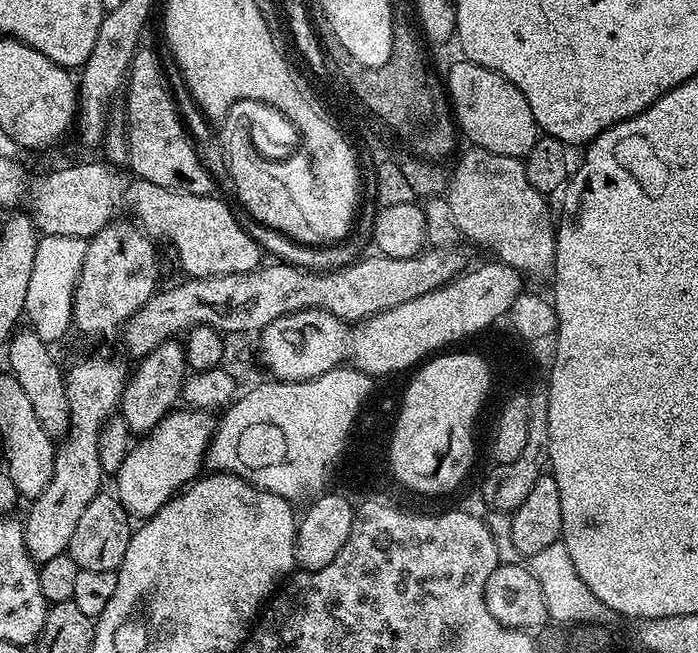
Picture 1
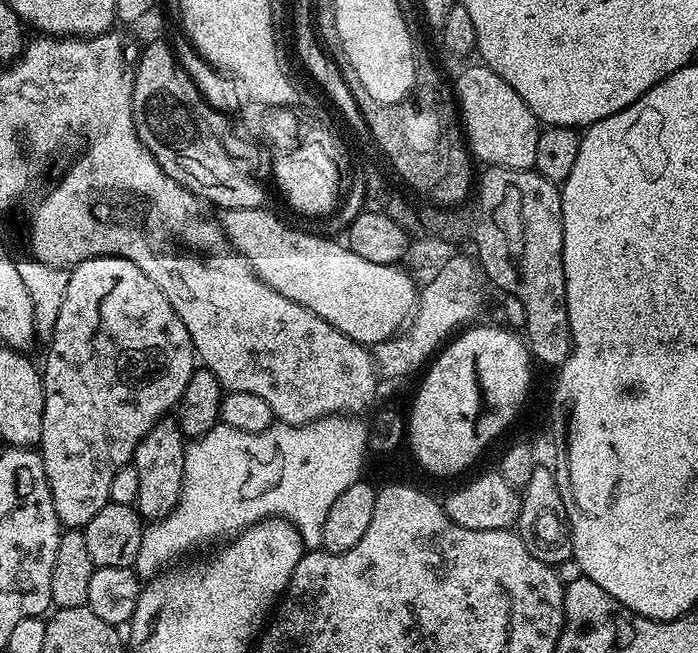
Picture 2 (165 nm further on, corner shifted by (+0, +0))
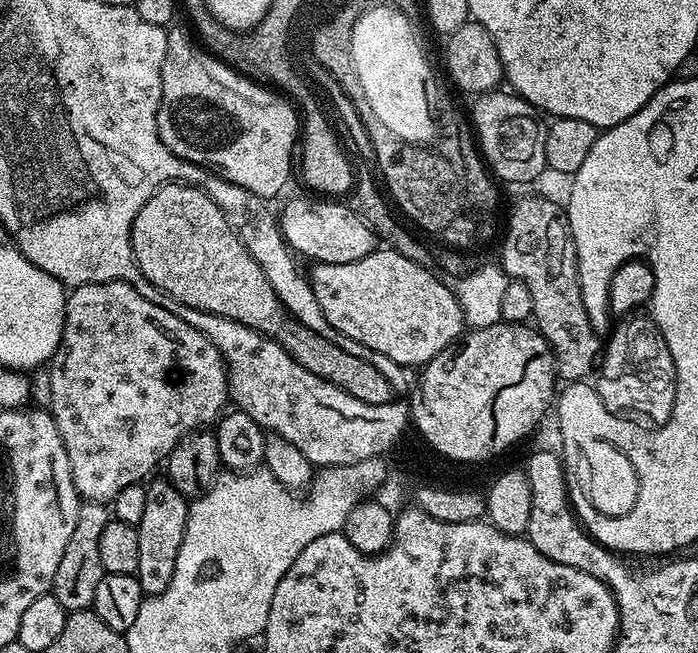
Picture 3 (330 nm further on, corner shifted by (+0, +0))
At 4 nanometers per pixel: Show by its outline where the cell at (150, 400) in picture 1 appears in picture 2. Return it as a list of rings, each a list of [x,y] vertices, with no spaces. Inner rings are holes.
[[[175,419],[159,420],[138,442],[132,464],[138,470],[138,498],[135,509],[145,521],[155,522],[166,518],[174,510],[182,494],[182,466],[186,437]]]

